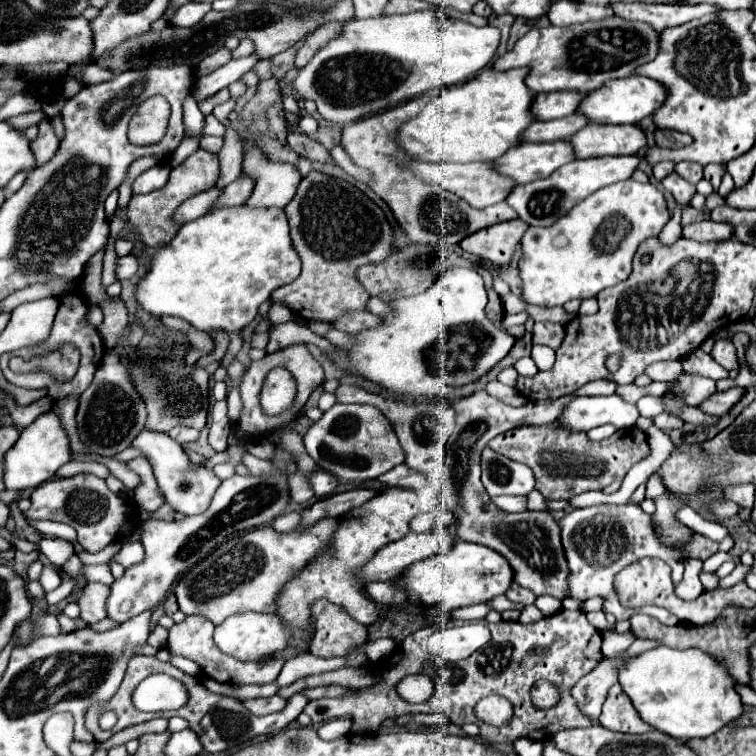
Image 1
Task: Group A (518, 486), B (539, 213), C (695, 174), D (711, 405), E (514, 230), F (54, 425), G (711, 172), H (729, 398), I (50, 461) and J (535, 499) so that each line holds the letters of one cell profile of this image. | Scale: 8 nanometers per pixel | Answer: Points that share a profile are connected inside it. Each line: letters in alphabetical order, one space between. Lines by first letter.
A
B
C
D H
E
F I
G
J

